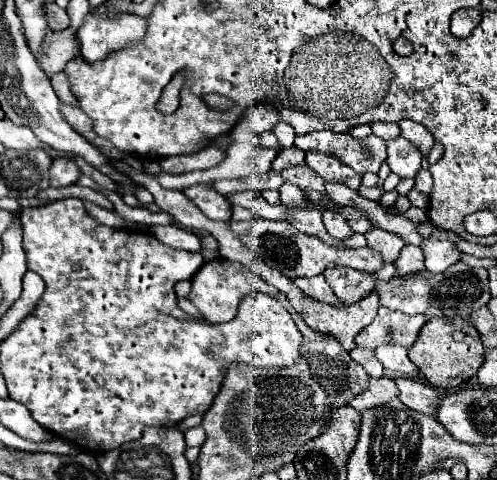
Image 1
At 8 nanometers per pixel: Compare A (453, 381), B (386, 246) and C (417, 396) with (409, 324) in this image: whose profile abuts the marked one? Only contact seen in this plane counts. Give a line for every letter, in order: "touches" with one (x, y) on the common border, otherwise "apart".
A: touches (417, 335)
B: apart
C: apart

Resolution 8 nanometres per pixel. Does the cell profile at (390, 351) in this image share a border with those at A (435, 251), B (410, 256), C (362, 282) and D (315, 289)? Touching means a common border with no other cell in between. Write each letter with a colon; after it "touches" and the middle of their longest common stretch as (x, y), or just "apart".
A: apart
B: apart
C: apart
D: apart

